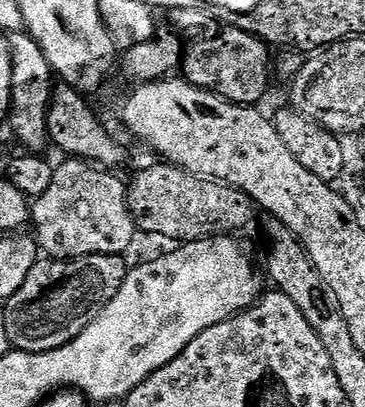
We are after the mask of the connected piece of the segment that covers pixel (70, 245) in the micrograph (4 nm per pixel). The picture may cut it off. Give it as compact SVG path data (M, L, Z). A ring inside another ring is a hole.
M80 159L63 161L54 167L51 184L31 206L31 224L38 249L56 261L87 255L124 255L137 236L126 204L126 183L118 183L109 175L112 173Z

